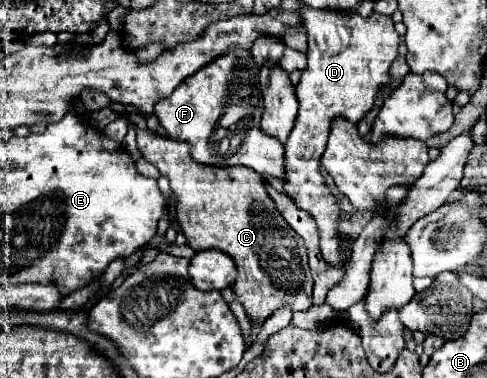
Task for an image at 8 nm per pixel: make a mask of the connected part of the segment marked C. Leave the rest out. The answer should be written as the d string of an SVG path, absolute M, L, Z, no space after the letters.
M151 129L135 131L137 149L171 181L175 215L179 229L187 237L187 245L197 251L219 249L235 259L239 275L233 289L249 319L253 323L263 323L279 307L289 307L293 311L309 309L313 277L307 265L307 249L303 239L279 217L261 175L243 165L199 165L191 157L187 141L171 141L171 137Z

